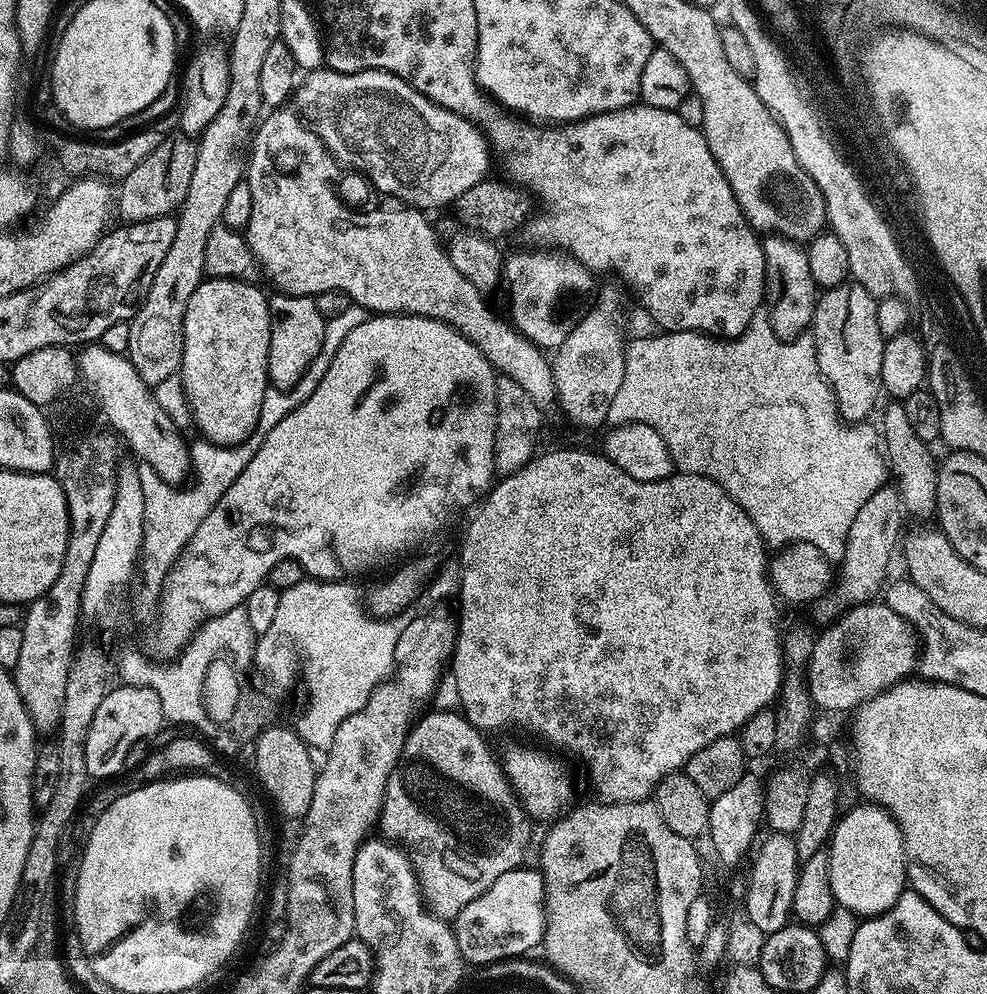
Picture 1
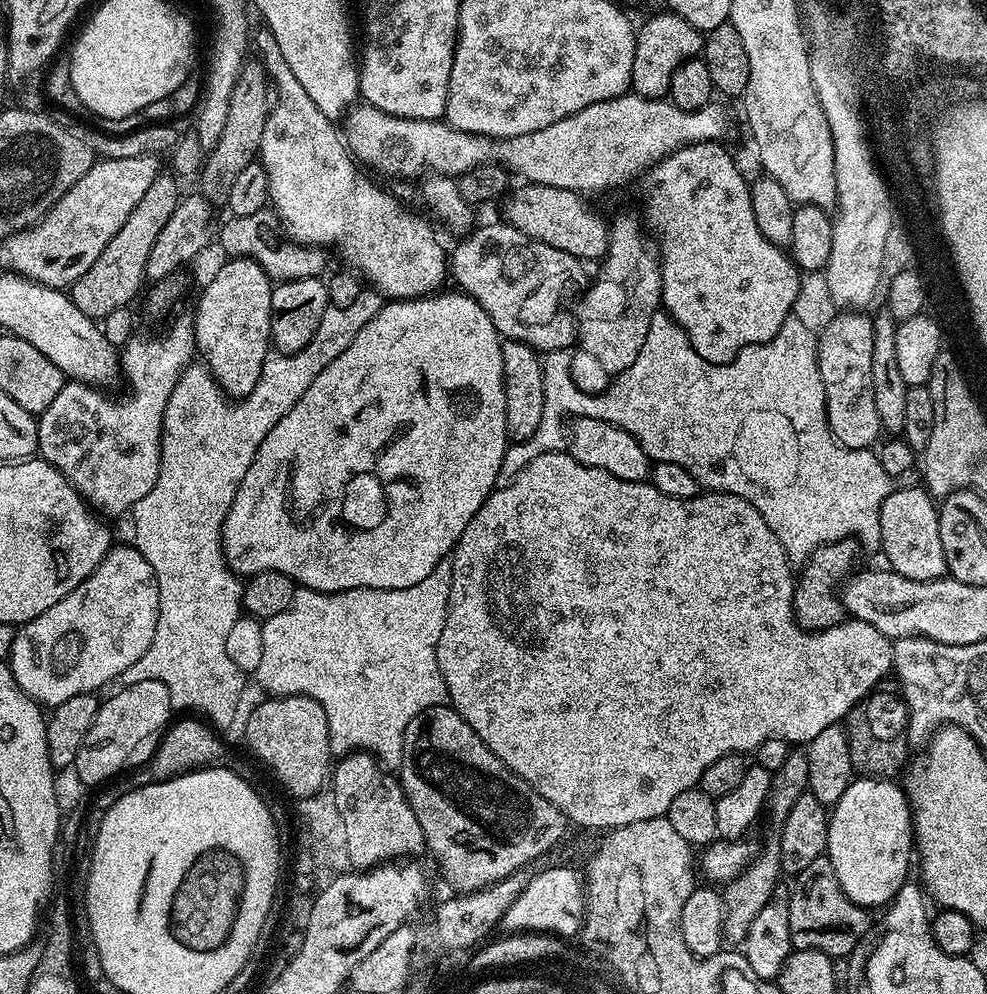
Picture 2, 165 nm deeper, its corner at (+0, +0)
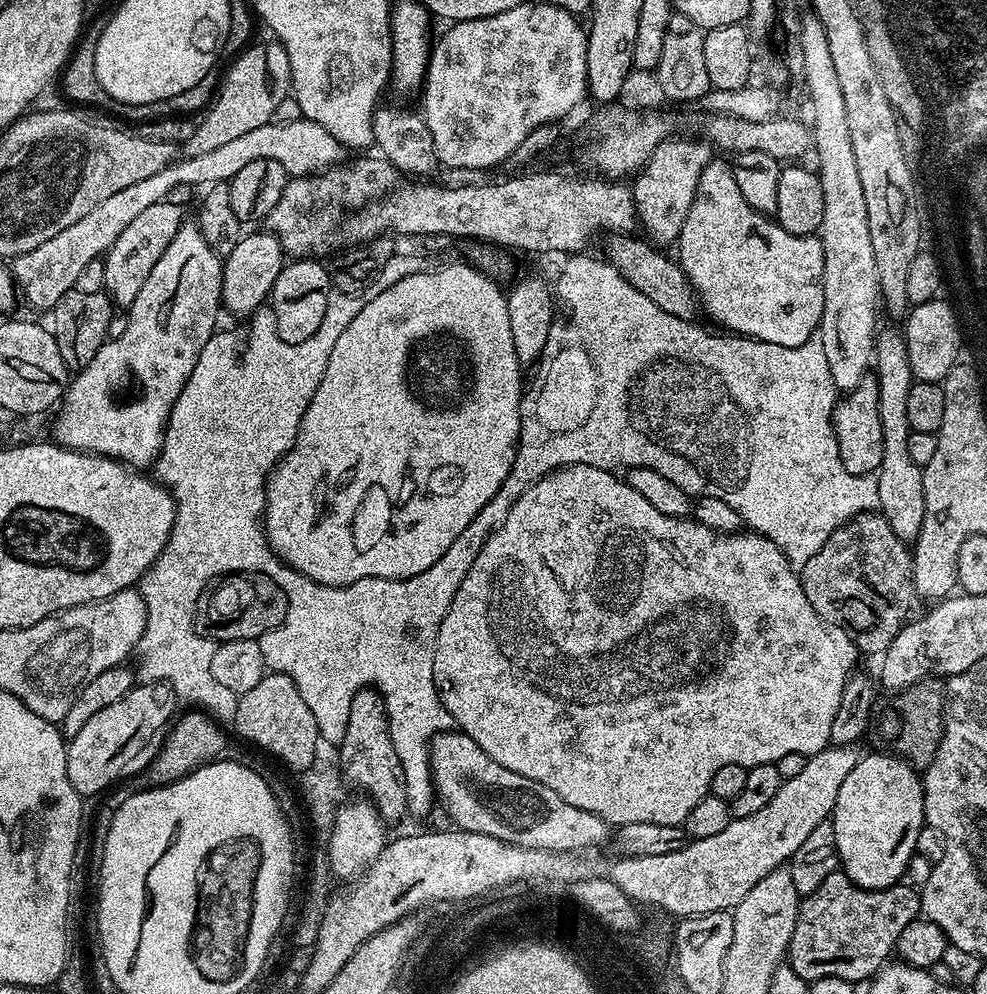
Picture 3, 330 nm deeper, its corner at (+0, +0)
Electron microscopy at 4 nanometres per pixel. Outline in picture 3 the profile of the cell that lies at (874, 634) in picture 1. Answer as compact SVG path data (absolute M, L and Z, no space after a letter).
M571 464L568 468L557 468L550 475L543 476L537 484L530 486L530 490L526 490L516 499L514 506L506 514L506 522L497 526L490 534L486 546L478 550L478 558L474 558L470 574L462 578L462 586L458 586L458 594L454 594L454 602L450 602L446 618L442 618L442 626L434 642L436 693L440 695L442 706L450 710L453 725L470 738L474 738L474 742L478 742L478 746L482 746L482 750L486 750L486 754L494 758L494 762L506 766L506 770L514 770L514 774L522 774L522 778L530 778L534 782L550 786L550 790L554 790L558 798L566 798L570 806L578 806L578 810L590 810L590 814L598 814L610 826L630 822L658 822L662 826L683 825L690 810L694 810L694 806L698 806L698 802L702 802L702 798L709 795L714 773L722 766L737 764L750 769L763 764L774 764L785 754L802 754L809 757L829 747L830 725L834 723L834 714L838 714L842 690L857 667L855 664L858 649L841 628L827 624L814 610L814 606L810 606L810 598L806 598L802 590L797 569L786 558L786 554L782 554L782 550L778 550L778 546L770 542L770 538L760 536L751 530L719 532L710 530L710 526L699 524L694 518L661 514L659 510L654 510L654 506L650 506L650 502L646 502L646 498L642 498L642 494L638 494L638 490L628 485L627 479L620 477L619 480L616 476L619 475L615 471L606 468L595 468L589 464Z

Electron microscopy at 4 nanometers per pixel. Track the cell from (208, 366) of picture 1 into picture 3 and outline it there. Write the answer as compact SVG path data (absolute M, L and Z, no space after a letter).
M261 230L241 235L238 246L223 257L224 273L222 274L222 304L236 316L251 317L271 297L274 282L285 266L286 253L273 232Z

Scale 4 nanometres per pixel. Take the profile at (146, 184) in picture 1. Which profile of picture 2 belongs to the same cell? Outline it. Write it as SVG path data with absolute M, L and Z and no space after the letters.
M175 175L156 176L154 182L150 182L150 190L142 194L142 202L138 202L138 206L130 210L130 218L122 222L122 230L118 230L118 234L114 234L114 238L106 242L106 250L98 254L94 266L90 266L90 270L86 270L82 278L70 285L74 306L78 306L82 314L100 322L119 307L129 307L133 303L131 300L140 292L140 283L145 283L146 280L146 258L150 258L150 250L158 234L162 234L162 226L170 222L170 214L174 214L182 199L182 191L176 183L178 180Z

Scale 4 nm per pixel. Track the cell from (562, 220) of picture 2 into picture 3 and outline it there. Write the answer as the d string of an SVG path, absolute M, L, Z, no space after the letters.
M612 234L607 237L608 253L606 259L615 266L634 290L646 294L654 306L666 310L674 318L695 321L698 316L698 301L696 292L688 280L687 274L680 269L679 263L668 256L663 256L663 251L657 250L647 239L639 238L632 234Z

